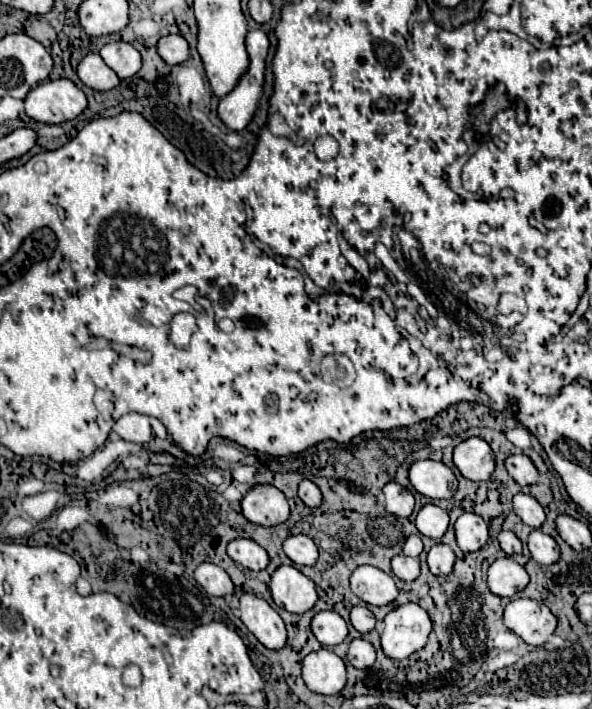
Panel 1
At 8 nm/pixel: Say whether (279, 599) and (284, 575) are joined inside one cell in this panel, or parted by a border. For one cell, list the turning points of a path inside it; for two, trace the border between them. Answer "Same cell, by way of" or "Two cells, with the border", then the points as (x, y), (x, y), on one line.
Same cell, by way of (283, 587)

